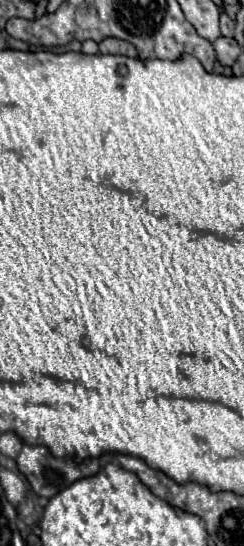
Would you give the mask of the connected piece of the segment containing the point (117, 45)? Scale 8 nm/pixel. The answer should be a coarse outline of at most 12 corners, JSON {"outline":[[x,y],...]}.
{"outline":[[105,38],[99,42],[101,54],[137,56],[137,48],[127,40]]}

